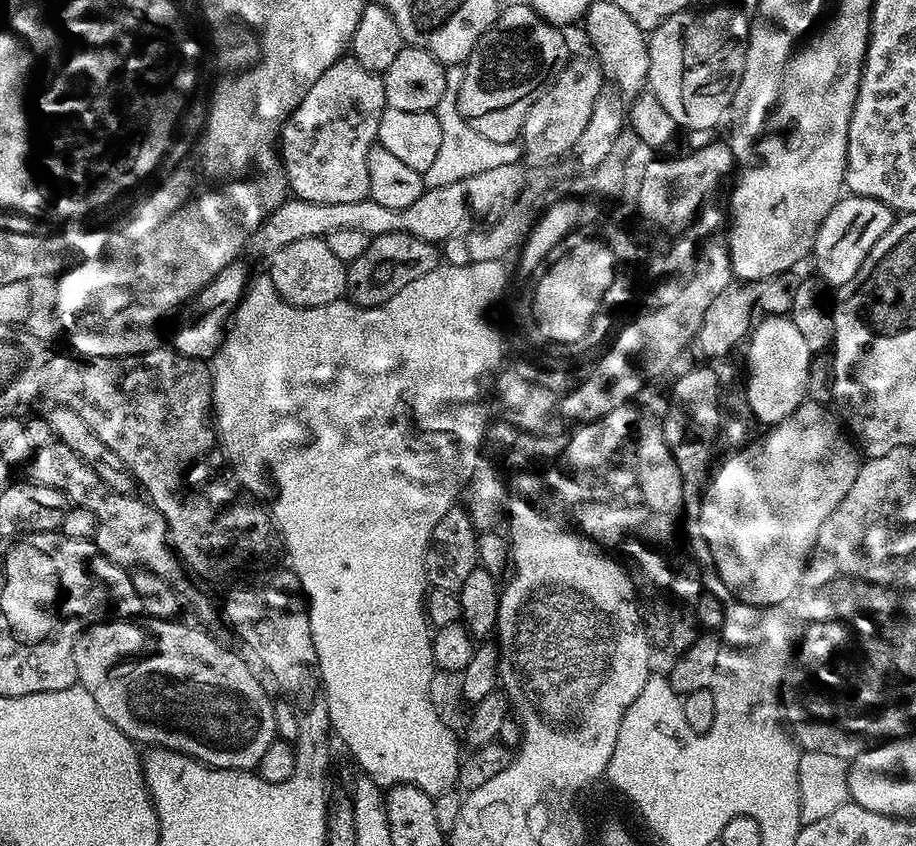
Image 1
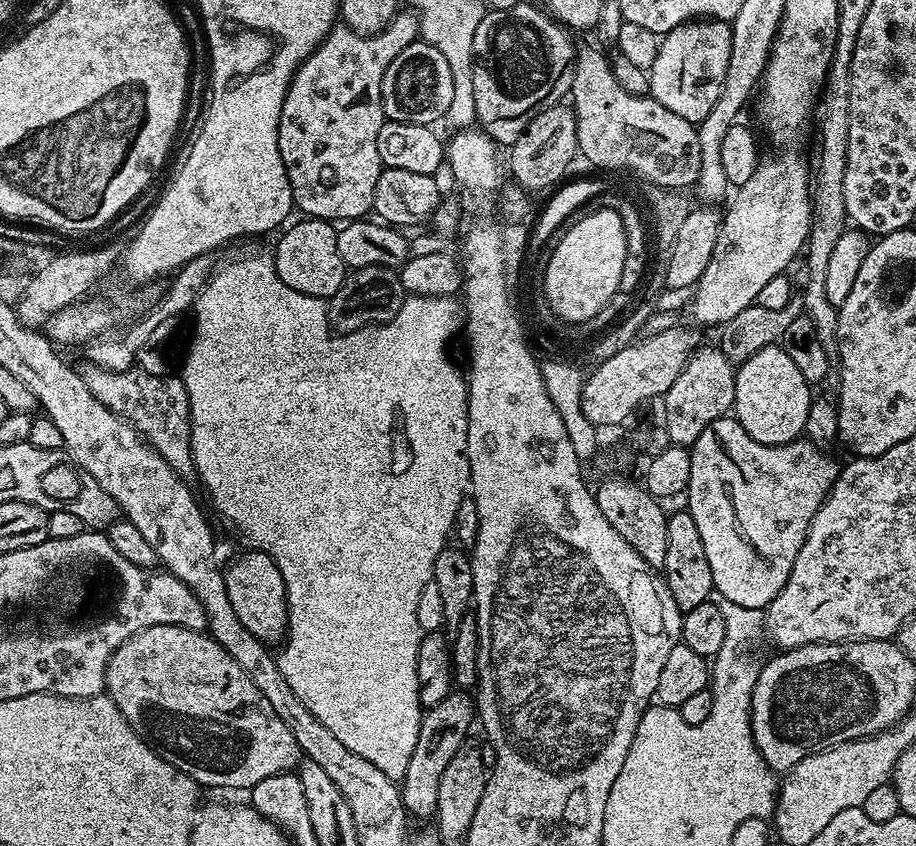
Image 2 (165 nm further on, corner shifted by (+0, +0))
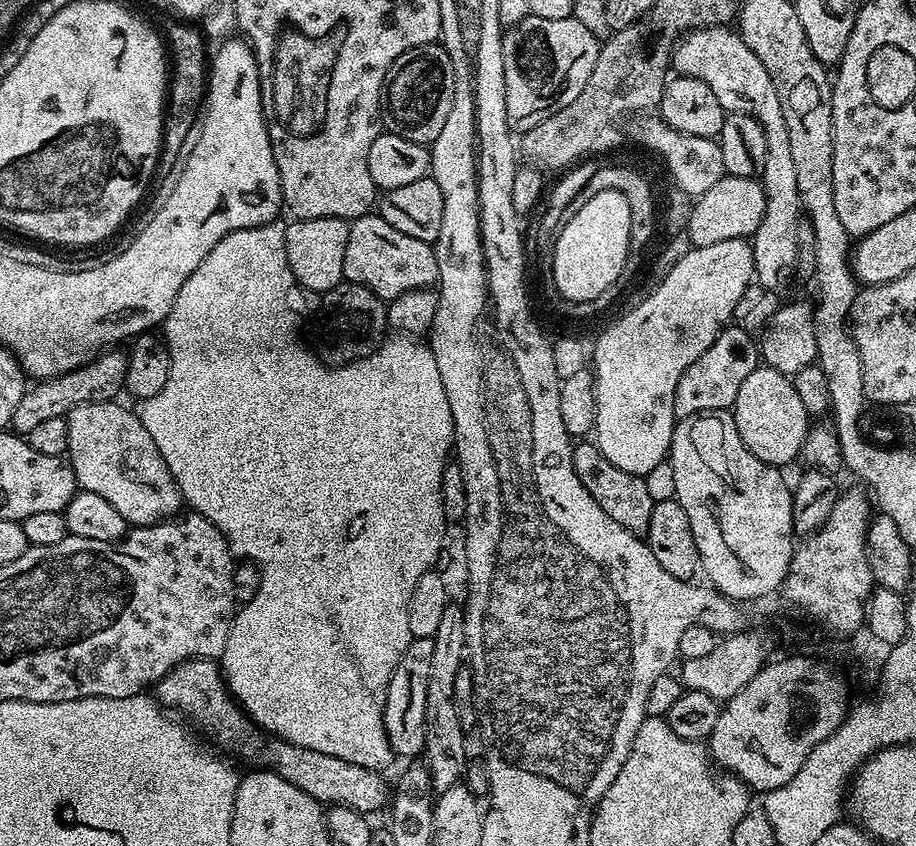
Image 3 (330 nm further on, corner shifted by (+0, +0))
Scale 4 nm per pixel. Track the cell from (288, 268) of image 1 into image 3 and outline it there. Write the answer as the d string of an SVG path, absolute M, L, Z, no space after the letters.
M338 218L293 219L284 230L286 238L286 258L290 262L292 279L308 292L323 294L334 290L344 280L346 262L346 242L349 221Z

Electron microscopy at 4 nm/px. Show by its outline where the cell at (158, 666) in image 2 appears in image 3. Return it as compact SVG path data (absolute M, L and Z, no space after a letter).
M215 659L185 660L155 685L154 696L165 709L177 708L185 721L192 720L193 729L201 728L206 735L213 736L225 748L225 753L233 752L244 760L257 760L260 763L257 765L278 773L286 778L286 782L298 786L298 790L306 790L306 794L310 794L310 798L317 800L321 806L341 804L353 808L355 812L371 814L389 803L390 788L384 785L380 777L383 775L379 771L354 766L354 762L342 762L342 758L334 758L318 750L306 750L302 746L265 735L248 719L248 713L232 699L221 665Z

